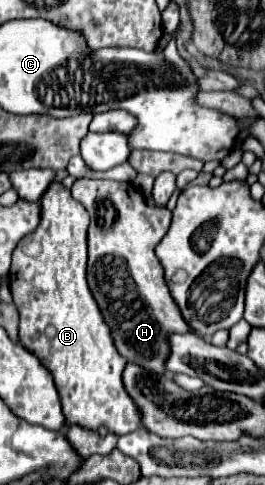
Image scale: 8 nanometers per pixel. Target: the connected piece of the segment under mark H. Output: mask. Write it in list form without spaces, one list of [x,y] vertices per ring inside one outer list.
[[[77,179],[71,195],[91,215],[87,283],[111,329],[115,349],[127,363],[163,375],[171,353],[169,337],[173,333],[193,333],[171,297],[163,265],[153,251],[169,229],[171,211],[167,207],[149,207],[133,183]]]

